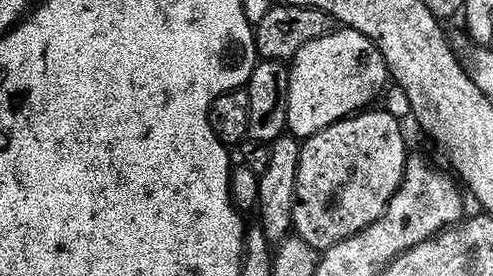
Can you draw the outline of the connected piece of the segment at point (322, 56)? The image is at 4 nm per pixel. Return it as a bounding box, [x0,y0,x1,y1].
[292,29,386,129]

